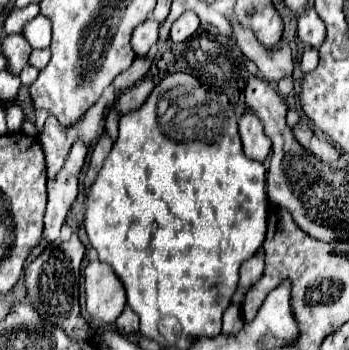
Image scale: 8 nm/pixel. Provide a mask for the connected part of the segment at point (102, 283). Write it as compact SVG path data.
M93 260L85 268L85 308L91 322L115 324L123 312L127 298L121 280L99 260Z

